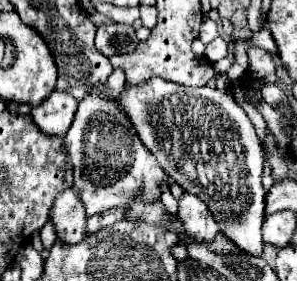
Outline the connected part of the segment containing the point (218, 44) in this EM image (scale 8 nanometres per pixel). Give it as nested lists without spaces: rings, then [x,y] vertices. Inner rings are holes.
[[[216,37],[212,43],[206,45],[206,49],[204,49],[204,57],[208,57],[212,63],[214,63],[214,61],[220,61],[220,59],[226,57],[226,47],[228,47],[226,39]]]

